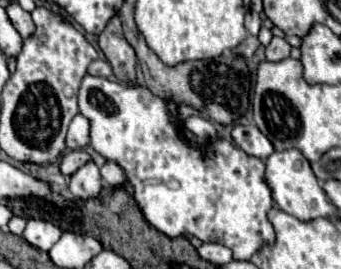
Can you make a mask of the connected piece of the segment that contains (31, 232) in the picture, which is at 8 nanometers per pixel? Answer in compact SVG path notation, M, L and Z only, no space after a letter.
M29 219L23 231L25 241L41 251L49 251L59 241L61 235L63 235L63 229L57 223L45 221L45 219Z

